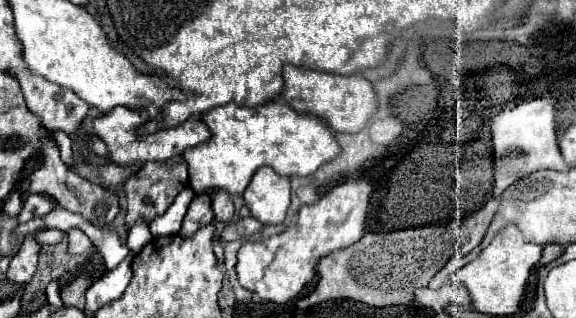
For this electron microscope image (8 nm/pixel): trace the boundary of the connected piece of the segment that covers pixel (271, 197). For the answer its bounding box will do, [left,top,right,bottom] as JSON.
[244,167,290,225]

